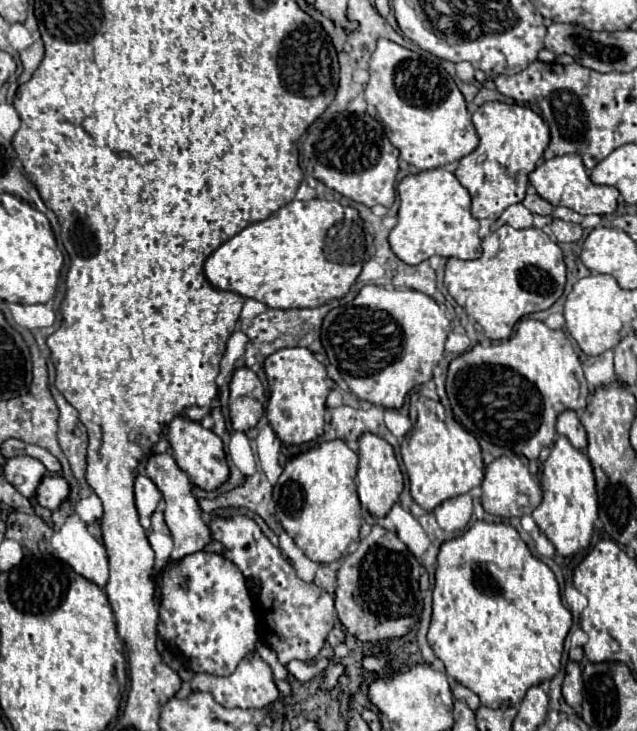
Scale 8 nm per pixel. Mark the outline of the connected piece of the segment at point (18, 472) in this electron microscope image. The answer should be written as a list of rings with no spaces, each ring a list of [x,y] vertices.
[[[15,456],[3,464],[5,480],[13,484],[27,498],[35,494],[35,488],[45,474],[47,474],[45,466],[39,460],[29,456]]]

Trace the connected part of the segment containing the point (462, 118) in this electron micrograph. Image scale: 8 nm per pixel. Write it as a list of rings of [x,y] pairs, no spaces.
[[[381,38],[369,60],[369,76],[365,88],[367,114],[389,128],[387,136],[401,152],[401,160],[419,170],[431,170],[461,160],[477,148],[479,138],[463,94],[437,56],[413,52]]]

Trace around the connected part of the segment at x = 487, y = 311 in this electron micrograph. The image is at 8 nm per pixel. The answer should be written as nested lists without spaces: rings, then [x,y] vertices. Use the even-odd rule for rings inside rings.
[[[501,226],[483,240],[483,254],[477,260],[449,258],[445,286],[453,300],[473,318],[491,340],[507,340],[519,318],[551,308],[565,288],[563,252],[543,230],[515,230]]]

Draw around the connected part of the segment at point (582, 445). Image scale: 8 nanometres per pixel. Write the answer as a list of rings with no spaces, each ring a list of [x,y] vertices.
[[[565,410],[563,414],[559,414],[559,418],[557,418],[557,432],[563,434],[563,436],[567,436],[569,442],[571,442],[577,450],[585,450],[585,448],[587,448],[585,428],[583,428],[577,412]]]

